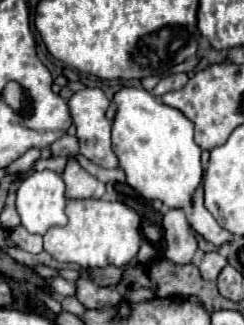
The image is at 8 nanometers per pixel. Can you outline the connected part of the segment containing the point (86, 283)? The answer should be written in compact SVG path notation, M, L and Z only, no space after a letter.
M77 279L77 299L87 307L87 309L99 309L105 305L115 305L121 301L121 293L113 287L99 287L91 279Z

